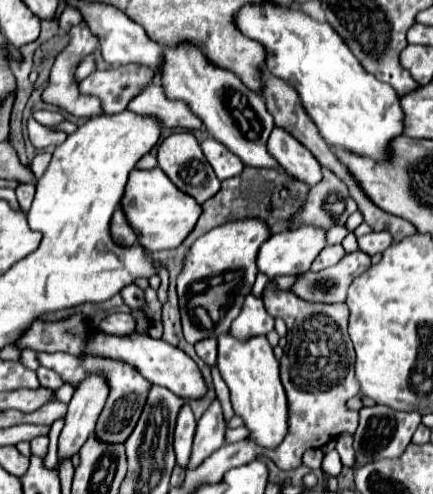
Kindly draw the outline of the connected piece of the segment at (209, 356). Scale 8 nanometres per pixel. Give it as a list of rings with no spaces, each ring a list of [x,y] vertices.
[[[202,339],[194,345],[196,355],[210,367],[216,365],[216,339]]]

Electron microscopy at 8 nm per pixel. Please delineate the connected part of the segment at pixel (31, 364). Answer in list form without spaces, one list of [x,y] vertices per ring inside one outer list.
[[[24,349],[22,353],[20,353],[20,359],[18,359],[22,365],[26,365],[28,369],[32,369],[32,371],[36,371],[40,365],[38,365],[38,353],[36,351],[32,351],[32,349]]]

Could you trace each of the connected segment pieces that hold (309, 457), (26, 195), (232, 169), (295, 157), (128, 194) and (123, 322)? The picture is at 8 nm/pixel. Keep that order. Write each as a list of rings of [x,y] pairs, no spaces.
[[[314,449],[314,451],[306,451],[304,453],[304,465],[306,467],[310,467],[312,471],[316,471],[316,469],[320,469],[320,465],[322,465],[322,451],[320,449]]]
[[[22,183],[22,185],[16,189],[18,205],[20,205],[20,209],[22,209],[24,213],[28,213],[28,209],[30,209],[30,205],[32,205],[32,199],[34,199],[34,193],[36,193],[36,189],[34,189],[34,185],[30,185],[30,183]]]
[[[208,137],[202,143],[202,151],[204,151],[208,163],[212,165],[212,169],[216,171],[216,175],[218,175],[220,181],[230,179],[230,177],[236,177],[244,169],[242,159],[238,159],[234,153],[230,153],[222,143],[218,143],[212,137]]]
[[[276,127],[272,131],[268,139],[268,151],[278,161],[278,165],[296,181],[302,181],[312,187],[322,179],[322,171],[316,157],[284,129]]]
[[[154,167],[150,171],[134,169],[130,173],[120,207],[126,213],[126,221],[130,221],[130,227],[136,231],[140,245],[148,251],[178,247],[186,239],[186,235],[194,229],[202,213],[202,207],[196,205],[196,201],[190,195],[182,193],[160,167]]]
[[[114,311],[112,315],[108,315],[102,323],[100,323],[100,329],[104,333],[110,333],[110,335],[130,335],[136,331],[136,321],[130,313],[124,313],[124,311]]]

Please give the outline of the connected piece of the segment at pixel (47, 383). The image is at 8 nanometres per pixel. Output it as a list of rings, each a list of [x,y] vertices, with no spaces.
[[[46,367],[38,369],[38,381],[40,381],[42,387],[52,389],[52,391],[56,391],[58,387],[62,387],[62,379],[58,377],[58,373],[54,373],[54,371],[46,369]]]

